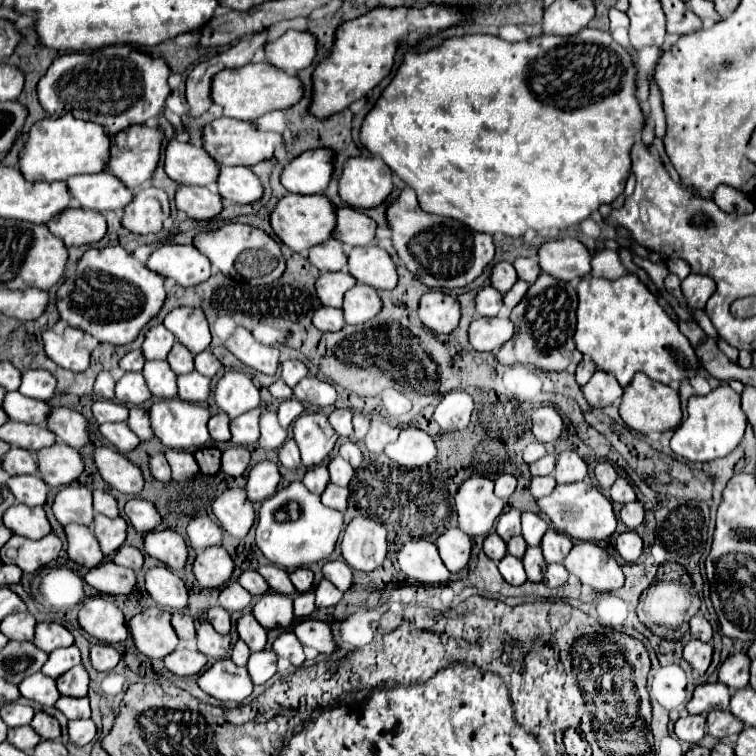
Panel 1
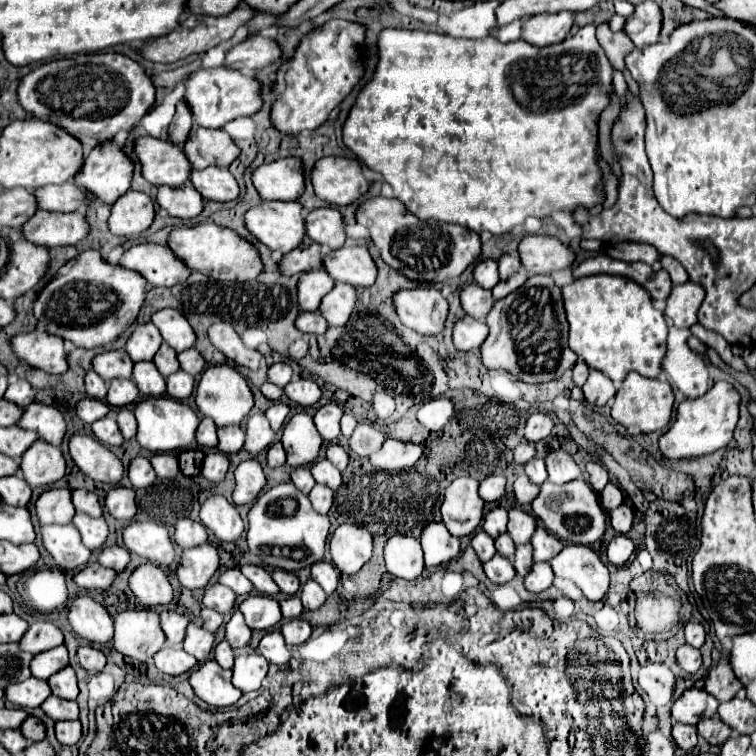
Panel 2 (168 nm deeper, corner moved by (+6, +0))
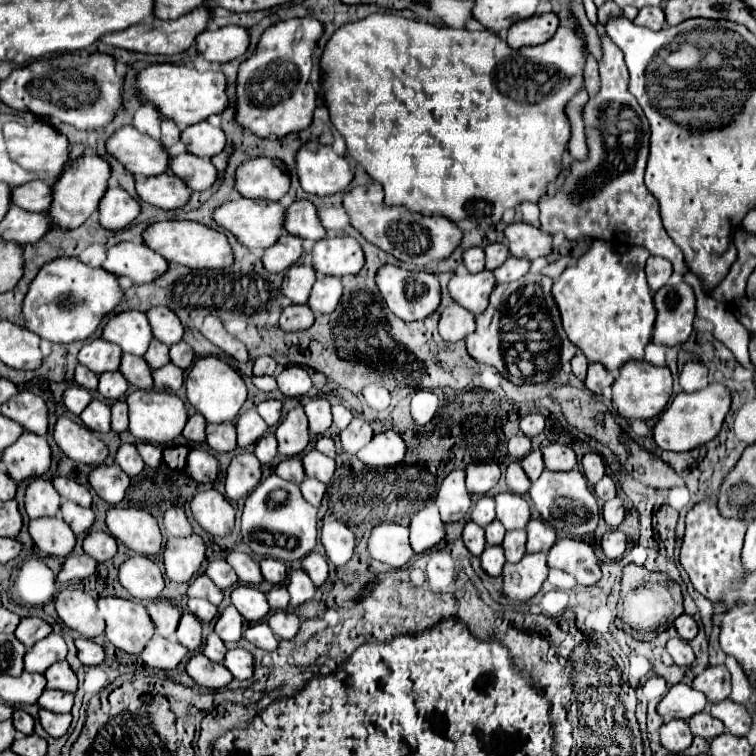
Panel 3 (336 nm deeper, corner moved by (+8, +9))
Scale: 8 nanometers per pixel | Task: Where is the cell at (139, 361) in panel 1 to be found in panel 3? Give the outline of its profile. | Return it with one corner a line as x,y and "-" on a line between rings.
94,339
94,341
84,343
84,347
80,349
78,363
94,371
96,375
100,375
108,369
98,369
98,367
116,367
118,369
120,357
122,357
122,351
116,345
102,341
102,339

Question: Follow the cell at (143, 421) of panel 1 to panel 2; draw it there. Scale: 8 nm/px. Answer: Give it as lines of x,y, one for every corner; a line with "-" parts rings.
120,408
116,412
116,422
118,422
118,428
120,428
124,440
130,440
130,438
136,436
136,418
134,418
132,410

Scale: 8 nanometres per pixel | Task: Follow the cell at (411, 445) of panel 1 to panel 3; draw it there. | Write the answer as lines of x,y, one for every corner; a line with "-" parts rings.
384,431
372,437
372,441
358,451
358,459
368,467
390,467
398,465
406,455
406,445
402,437
394,431

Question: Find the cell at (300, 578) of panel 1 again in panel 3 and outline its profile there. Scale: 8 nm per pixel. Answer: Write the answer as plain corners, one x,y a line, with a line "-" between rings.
266,557
260,561
260,571
262,571
262,577
272,585
282,585
286,579
284,561
276,561
272,557

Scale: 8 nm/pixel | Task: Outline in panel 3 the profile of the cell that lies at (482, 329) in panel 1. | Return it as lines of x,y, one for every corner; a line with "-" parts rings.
452,303
442,311
438,331
444,341
448,341
448,343
460,341
468,333
472,333
472,329
474,329
474,315
468,313
458,303

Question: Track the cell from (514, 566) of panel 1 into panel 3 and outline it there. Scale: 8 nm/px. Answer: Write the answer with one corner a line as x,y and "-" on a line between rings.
486,545
484,553
480,555
482,559
482,569
490,575
490,577
500,577
500,569
506,563
504,559
504,549
502,547
490,547

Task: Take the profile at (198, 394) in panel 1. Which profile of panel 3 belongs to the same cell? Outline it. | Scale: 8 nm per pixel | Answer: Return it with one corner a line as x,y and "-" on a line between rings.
172,363
152,371
152,379
154,379
154,389
156,391
170,391
176,393
182,383
184,383
184,371

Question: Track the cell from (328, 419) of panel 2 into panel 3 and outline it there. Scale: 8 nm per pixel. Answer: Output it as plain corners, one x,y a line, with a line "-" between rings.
312,399
304,405
304,413
308,417
308,429
312,435
322,435
332,425
330,403
326,399

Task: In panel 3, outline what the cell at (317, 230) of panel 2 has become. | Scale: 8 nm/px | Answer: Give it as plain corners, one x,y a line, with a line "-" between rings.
294,201
286,209
284,229
286,229
286,233
290,233
294,237
310,239
310,241
318,241
326,235
326,229
318,221
316,207
310,201

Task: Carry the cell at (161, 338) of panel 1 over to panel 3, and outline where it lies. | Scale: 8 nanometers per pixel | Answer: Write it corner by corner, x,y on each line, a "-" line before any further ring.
128,309
108,319
102,329
102,339
118,345
122,353
144,355
152,341
152,329
142,311

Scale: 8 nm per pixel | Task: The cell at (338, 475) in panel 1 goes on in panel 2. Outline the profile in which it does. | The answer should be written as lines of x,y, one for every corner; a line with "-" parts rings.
322,460
322,462
316,462
312,466
312,476
316,478
318,484
324,484
332,490
336,490
340,484
342,484
342,476
340,476
340,470
330,462
330,460

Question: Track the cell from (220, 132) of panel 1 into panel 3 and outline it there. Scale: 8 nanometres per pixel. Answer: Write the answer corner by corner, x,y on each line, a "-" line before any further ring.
202,121
182,131
182,143
188,153
210,159
226,147
226,137
220,127
212,127
208,121

